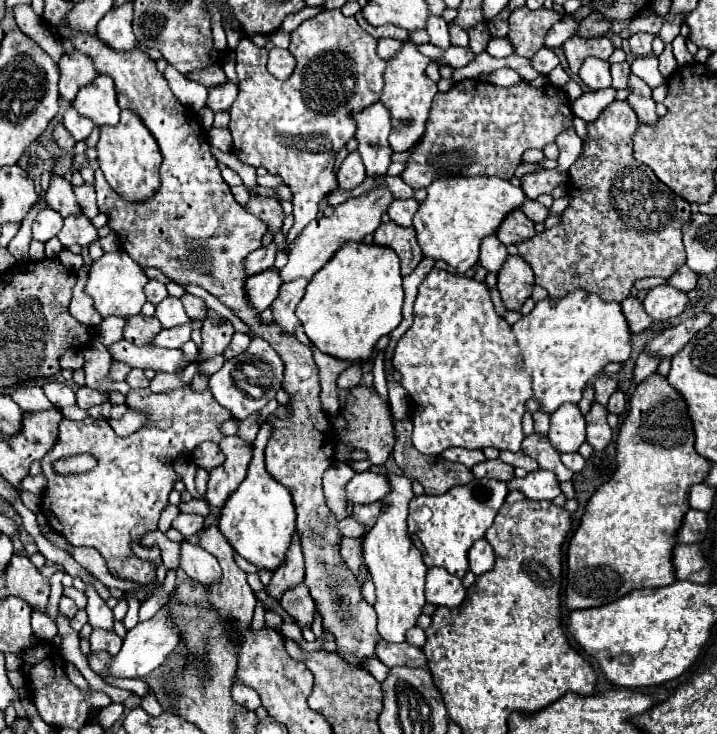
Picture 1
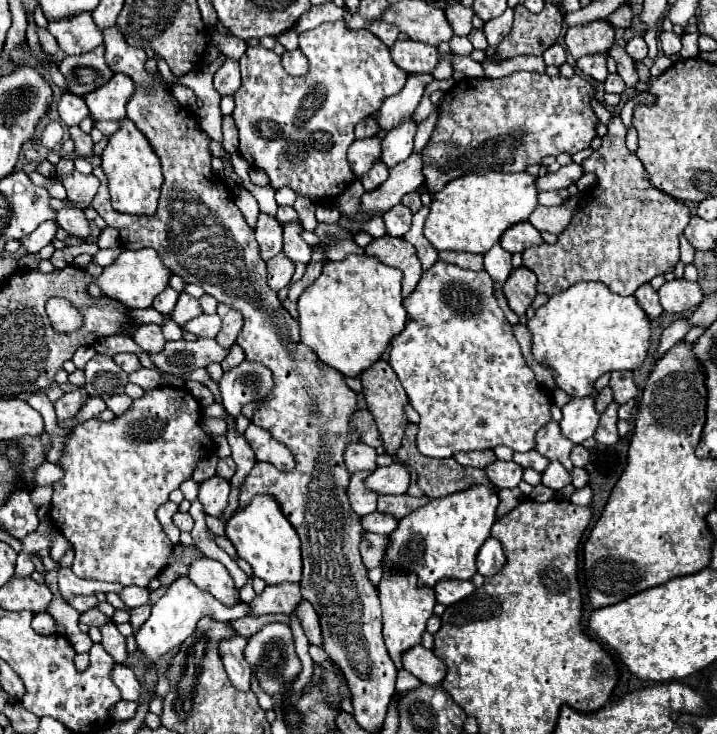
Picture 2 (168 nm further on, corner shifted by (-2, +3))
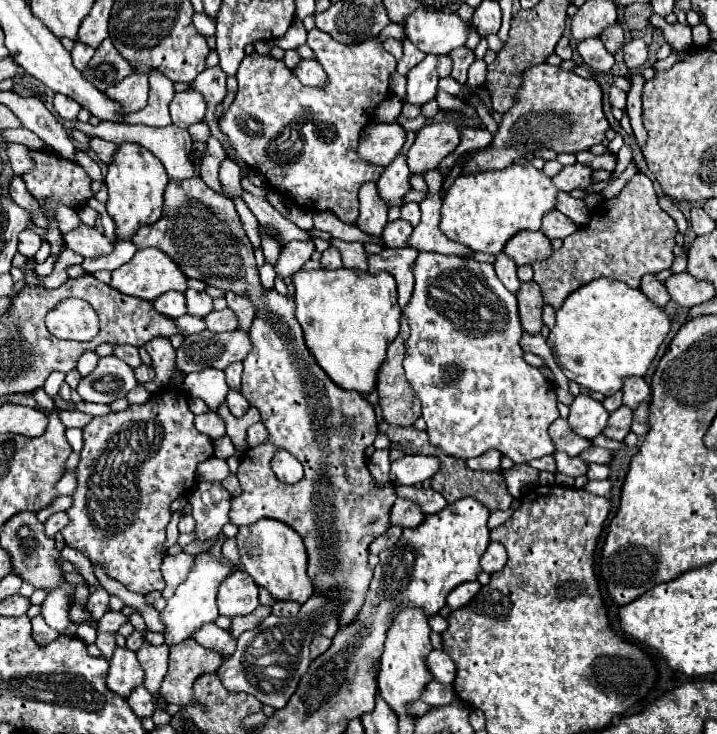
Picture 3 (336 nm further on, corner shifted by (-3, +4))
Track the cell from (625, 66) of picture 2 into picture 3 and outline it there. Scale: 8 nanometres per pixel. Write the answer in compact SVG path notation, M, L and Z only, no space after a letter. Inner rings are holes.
M614 23L614 25L606 27L606 29L600 33L600 39L604 41L604 45L606 45L608 51L612 51L612 53L618 51L618 49L622 47L622 43L624 43L622 25L620 25L620 23Z

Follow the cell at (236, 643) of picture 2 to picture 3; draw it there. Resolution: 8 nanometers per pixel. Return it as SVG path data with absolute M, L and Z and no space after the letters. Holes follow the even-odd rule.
M206 623L206 625L202 625L202 627L196 629L190 637L192 637L198 645L202 645L202 647L218 649L224 657L228 657L228 655L234 651L234 645L236 645L236 639L230 637L230 633L224 631L224 629L220 629L216 623Z

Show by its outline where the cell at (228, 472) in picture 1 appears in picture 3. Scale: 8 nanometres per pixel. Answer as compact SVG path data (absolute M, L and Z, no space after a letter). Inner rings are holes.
M198 481L188 497L192 505L192 517L196 519L194 541L212 541L220 535L222 527L230 521L230 493L222 487L222 483Z

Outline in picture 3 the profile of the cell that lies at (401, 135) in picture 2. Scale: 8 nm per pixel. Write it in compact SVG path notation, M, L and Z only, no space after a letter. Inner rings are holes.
M398 155L392 161L392 165L384 169L376 185L378 185L378 197L386 203L386 207L400 207L404 203L404 195L412 189L406 157Z

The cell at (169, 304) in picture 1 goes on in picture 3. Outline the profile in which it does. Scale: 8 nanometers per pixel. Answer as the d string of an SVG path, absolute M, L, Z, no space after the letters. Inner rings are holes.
M188 289L184 295L186 295L186 299L188 299L188 313L190 313L190 315L206 317L206 315L212 311L214 299L212 299L206 291L194 291L194 289Z

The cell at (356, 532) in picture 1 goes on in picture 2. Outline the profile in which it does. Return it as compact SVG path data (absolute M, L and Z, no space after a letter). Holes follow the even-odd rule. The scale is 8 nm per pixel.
M381 512L361 516L359 522L365 532L375 532L375 534L385 534L385 536L389 536L397 528L397 520L389 514L381 514Z

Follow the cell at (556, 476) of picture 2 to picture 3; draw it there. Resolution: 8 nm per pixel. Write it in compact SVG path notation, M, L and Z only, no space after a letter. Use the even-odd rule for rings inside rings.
M562 451L556 453L556 465L558 465L558 471L560 473L572 475L572 477L578 477L578 475L586 475L588 473L588 463L586 461L582 461L580 457L568 457Z

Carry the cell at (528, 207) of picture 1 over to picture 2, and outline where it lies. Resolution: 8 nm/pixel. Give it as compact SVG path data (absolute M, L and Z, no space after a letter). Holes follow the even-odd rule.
M581 194L571 196L563 206L537 206L529 216L529 222L541 232L547 230L551 234L559 234L571 222L571 216L577 212L577 202L581 208L583 206Z

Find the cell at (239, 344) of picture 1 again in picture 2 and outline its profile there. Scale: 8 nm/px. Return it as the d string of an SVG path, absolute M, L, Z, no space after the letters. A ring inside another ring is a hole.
M233 344L233 346L229 348L229 354L225 356L225 360L221 362L221 366L223 366L223 370L229 370L229 368L241 364L243 360L245 360L245 350L241 350L241 346Z

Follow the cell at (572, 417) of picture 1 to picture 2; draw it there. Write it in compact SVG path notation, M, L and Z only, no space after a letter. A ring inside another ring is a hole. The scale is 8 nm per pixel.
M593 396L573 398L561 408L561 412L563 420L559 422L559 426L565 438L569 438L573 444L581 444L583 440L593 436L599 422L599 414L593 408Z

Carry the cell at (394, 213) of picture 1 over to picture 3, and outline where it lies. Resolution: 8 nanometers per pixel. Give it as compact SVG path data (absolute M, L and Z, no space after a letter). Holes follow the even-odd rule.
M398 219L394 223L388 223L384 233L382 233L382 239L384 239L384 247L392 247L392 249L402 249L402 247L408 247L408 239L410 239L410 233L412 233L412 225Z

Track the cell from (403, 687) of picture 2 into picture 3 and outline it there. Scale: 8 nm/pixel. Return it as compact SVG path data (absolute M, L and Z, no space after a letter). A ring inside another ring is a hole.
M432 681L426 689L426 693L422 693L422 701L434 707L442 707L442 705L450 705L456 699L456 693L452 689L452 685L442 685L438 681Z

